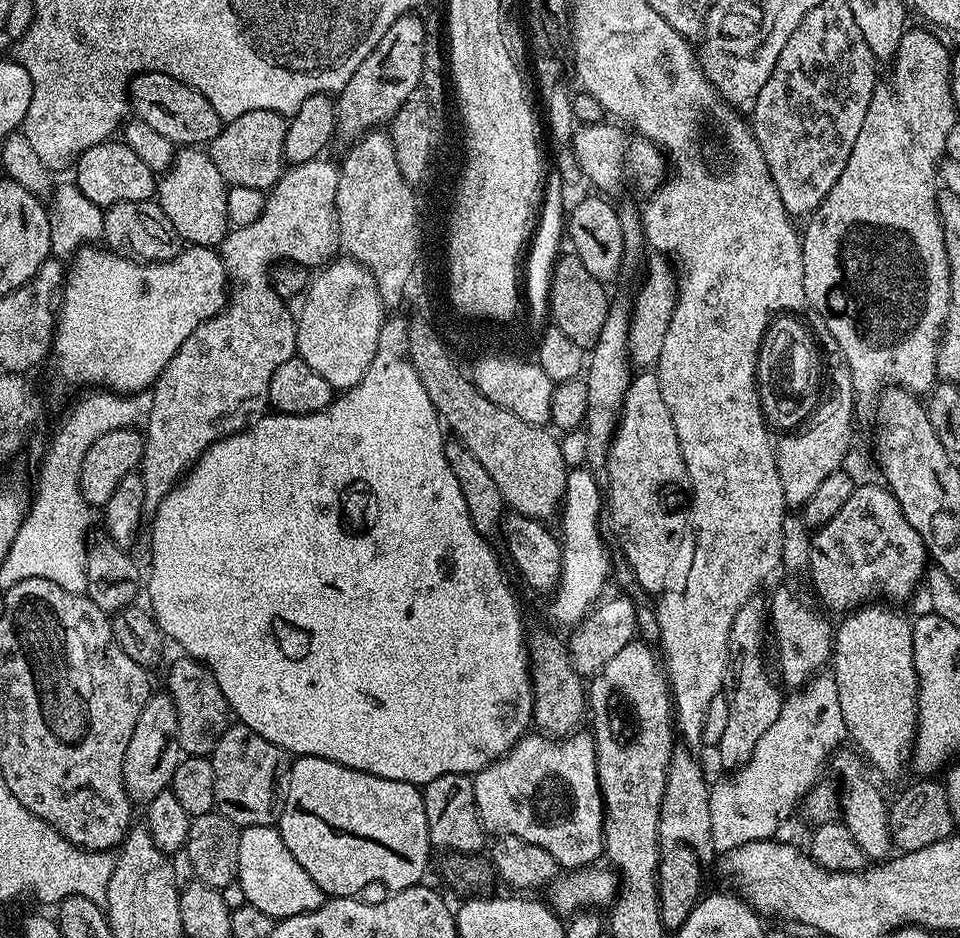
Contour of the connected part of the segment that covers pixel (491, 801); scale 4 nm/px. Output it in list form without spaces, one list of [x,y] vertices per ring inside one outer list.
[[[591,731],[553,738],[543,734],[521,736],[504,757],[475,773],[474,802],[489,837],[526,838],[550,850],[561,869],[579,870],[604,856],[604,799],[598,782],[596,740]]]

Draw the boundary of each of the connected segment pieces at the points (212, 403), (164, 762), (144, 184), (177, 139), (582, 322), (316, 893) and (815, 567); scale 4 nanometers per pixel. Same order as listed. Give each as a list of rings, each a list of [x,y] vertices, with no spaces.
[[[328,158],[291,165],[276,187],[267,193],[262,214],[254,218],[250,226],[232,228],[218,246],[230,285],[228,303],[222,312],[202,322],[202,326],[198,326],[198,330],[194,330],[194,334],[190,334],[190,338],[178,346],[178,354],[166,362],[166,370],[162,370],[151,389],[154,406],[146,425],[144,457],[138,469],[146,486],[145,509],[156,509],[166,493],[187,477],[196,465],[196,459],[210,445],[224,436],[244,431],[269,407],[268,391],[274,370],[278,370],[278,366],[282,366],[282,362],[291,356],[297,355],[297,317],[268,280],[268,268],[280,259],[293,259],[309,266],[323,265],[333,259],[338,248],[336,195],[339,177],[337,165],[331,164]]]
[[[166,694],[149,695],[146,706],[142,706],[142,714],[138,714],[134,734],[130,734],[130,746],[126,746],[124,785],[128,795],[133,801],[147,802],[169,791],[174,770],[178,770],[181,759],[178,714],[174,710],[174,702]]]
[[[116,140],[89,143],[74,165],[74,182],[78,190],[82,190],[90,202],[105,210],[112,204],[151,200],[158,187],[157,173],[152,172],[150,166],[146,166],[146,162],[142,162],[142,158],[138,158],[128,144]]]
[[[137,72],[128,82],[127,103],[136,111],[135,119],[146,122],[146,126],[177,146],[207,146],[222,127],[218,110],[210,106],[204,95],[170,74]]]
[[[575,254],[561,255],[553,267],[550,282],[549,310],[551,323],[570,342],[574,342],[582,350],[591,350],[598,342],[598,334],[602,334],[602,326],[606,326],[606,318],[610,307],[605,281],[594,278],[590,270],[586,270],[582,258]]]
[[[258,826],[244,828],[240,833],[238,846],[238,883],[244,888],[247,903],[258,906],[262,914],[270,914],[277,921],[287,916],[297,916],[299,912],[309,912],[326,899],[326,893],[309,880],[305,872],[300,871],[298,858],[284,848],[284,844],[272,830],[262,830]]]
[[[861,483],[852,491],[850,498],[846,498],[846,506],[842,506],[842,510],[838,510],[838,514],[834,514],[834,518],[830,518],[826,526],[815,529],[811,533],[806,572],[807,575],[812,575],[812,588],[817,596],[815,599],[829,613],[847,614],[869,603],[873,598],[879,597],[876,596],[879,592],[885,596],[881,597],[888,602],[908,600],[916,588],[916,583],[919,580],[921,583],[925,579],[926,569],[930,564],[928,547],[922,542],[918,530],[914,530],[914,526],[906,522],[898,502],[892,497],[887,487],[877,484]]]

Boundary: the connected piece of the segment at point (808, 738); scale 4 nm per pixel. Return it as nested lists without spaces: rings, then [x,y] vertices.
[[[819,673],[790,695],[785,699],[777,721],[758,738],[754,752],[743,767],[737,769],[732,778],[724,778],[716,783],[713,781],[709,787],[711,842],[718,854],[729,852],[746,842],[771,839],[796,802],[815,787],[828,754],[830,756],[840,746],[838,744],[847,739],[837,682],[829,673]]]

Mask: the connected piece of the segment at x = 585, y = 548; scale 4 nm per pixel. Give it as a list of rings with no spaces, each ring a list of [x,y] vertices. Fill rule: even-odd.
[[[584,466],[573,467],[566,478],[562,499],[564,517],[560,520],[560,528],[558,527],[562,570],[554,589],[556,601],[552,604],[552,612],[560,624],[579,624],[605,595],[604,583],[610,580],[610,564],[608,568],[608,552],[604,549],[603,538],[600,537],[600,508],[602,512],[602,490],[591,471]]]

